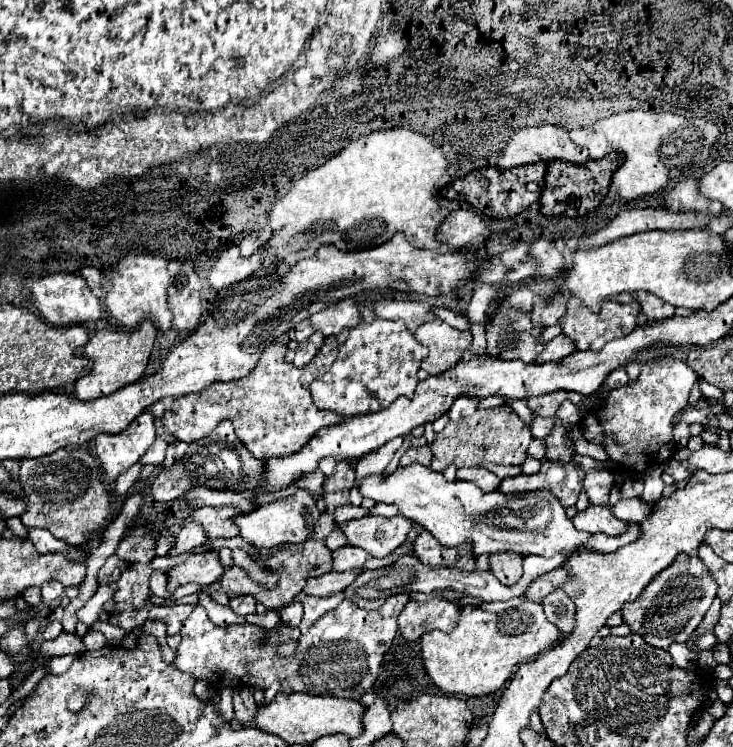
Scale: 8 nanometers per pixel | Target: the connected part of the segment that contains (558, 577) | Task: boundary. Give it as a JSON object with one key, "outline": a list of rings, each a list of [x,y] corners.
{"outline":[[[554,568],[550,572],[538,576],[522,596],[530,602],[540,604],[548,594],[560,590],[560,586],[566,584],[566,580],[570,580],[570,572],[566,572],[566,568]]]}

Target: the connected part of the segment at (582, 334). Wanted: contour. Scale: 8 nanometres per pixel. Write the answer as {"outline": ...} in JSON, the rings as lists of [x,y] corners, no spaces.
{"outline":[[[570,298],[566,304],[566,314],[562,316],[562,320],[558,322],[562,326],[562,334],[570,336],[570,340],[574,340],[576,350],[596,350],[602,348],[604,344],[608,344],[614,338],[622,338],[626,334],[630,334],[636,328],[636,314],[640,312],[638,302],[632,304],[622,304],[618,300],[606,300],[602,304],[600,314],[592,314],[582,300],[578,298]]]}

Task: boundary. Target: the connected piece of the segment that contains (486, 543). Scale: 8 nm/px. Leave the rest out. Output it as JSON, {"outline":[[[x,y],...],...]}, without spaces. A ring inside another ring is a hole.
{"outline":[[[422,464],[398,468],[390,478],[368,476],[362,482],[360,492],[364,498],[396,504],[406,518],[418,522],[442,546],[456,548],[470,544],[474,556],[518,552],[522,556],[536,554],[550,558],[562,550],[580,550],[580,546],[590,538],[590,534],[574,528],[560,500],[552,492],[486,494],[470,482],[448,482],[440,472],[434,472]]]}

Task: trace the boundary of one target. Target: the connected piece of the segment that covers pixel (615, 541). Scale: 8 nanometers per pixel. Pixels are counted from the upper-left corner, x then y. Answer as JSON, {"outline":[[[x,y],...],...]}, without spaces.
{"outline":[[[632,524],[626,534],[616,536],[616,538],[606,536],[606,534],[594,534],[594,536],[590,538],[590,544],[586,544],[586,548],[582,548],[582,550],[602,552],[602,554],[606,554],[606,552],[616,552],[618,548],[630,544],[630,542],[636,540],[636,538],[638,538],[638,524]]]}

